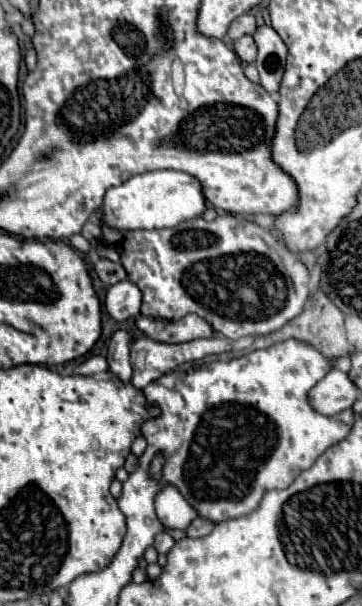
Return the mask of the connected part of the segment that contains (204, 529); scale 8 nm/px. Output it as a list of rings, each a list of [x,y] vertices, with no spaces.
[[[195,518],[189,528],[187,528],[187,536],[189,538],[201,538],[201,536],[207,536],[211,532],[215,524],[211,524],[209,520],[203,520],[203,518]]]

